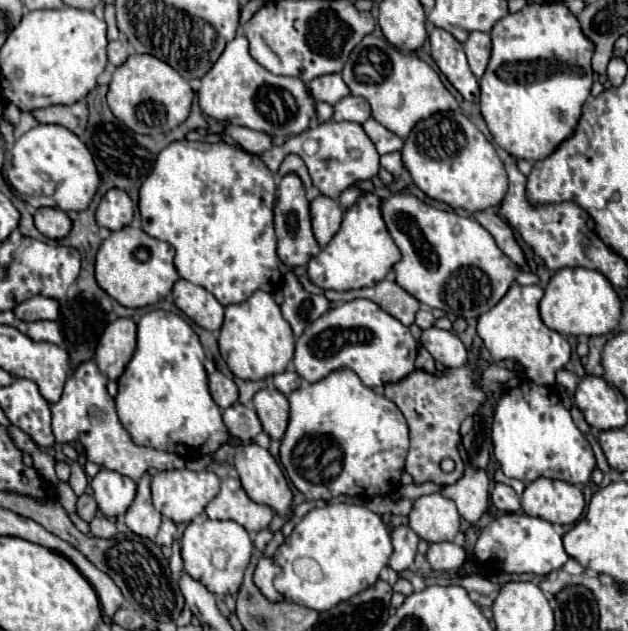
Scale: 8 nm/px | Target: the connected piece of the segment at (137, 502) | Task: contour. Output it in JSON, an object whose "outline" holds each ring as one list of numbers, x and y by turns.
{"outline":[[146,472,138,484,138,494,126,512,126,526,144,538,155,540,161,525,162,516,154,510,150,500,150,474]]}

